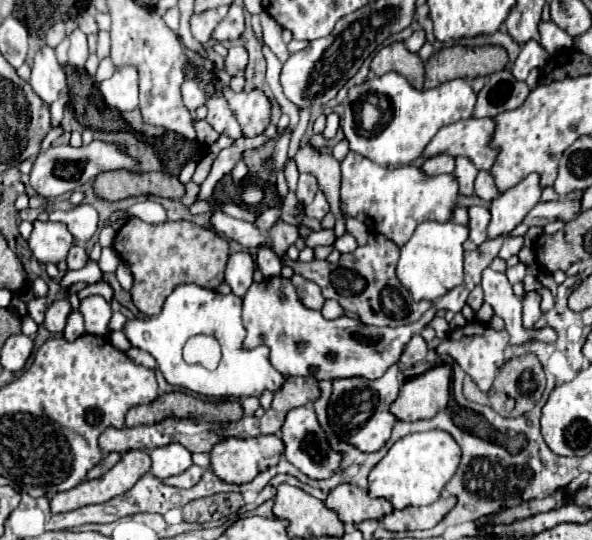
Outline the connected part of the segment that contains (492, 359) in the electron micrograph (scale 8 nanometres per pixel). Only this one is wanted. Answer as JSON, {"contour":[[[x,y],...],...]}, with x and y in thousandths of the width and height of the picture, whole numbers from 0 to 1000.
{"contour":[[[797,596],[797,600],[787,600],[780,607],[770,607],[757,619],[753,630],[747,630],[747,637],[736,644],[740,656],[757,656],[764,659],[777,678],[780,685],[797,696],[797,704],[818,722],[824,726],[845,678],[851,674],[851,648],[858,641],[858,619],[855,615],[834,615],[828,604],[814,600],[814,596]]]}

